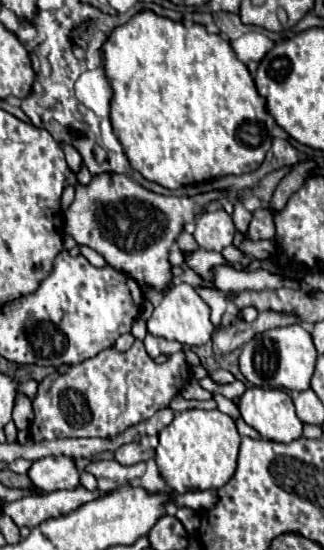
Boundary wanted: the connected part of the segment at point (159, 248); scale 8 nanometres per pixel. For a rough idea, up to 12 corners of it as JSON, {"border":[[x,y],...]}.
{"border":[[125,175],[75,185],[65,233],[131,275],[173,283],[169,249],[227,191],[165,197]]}

